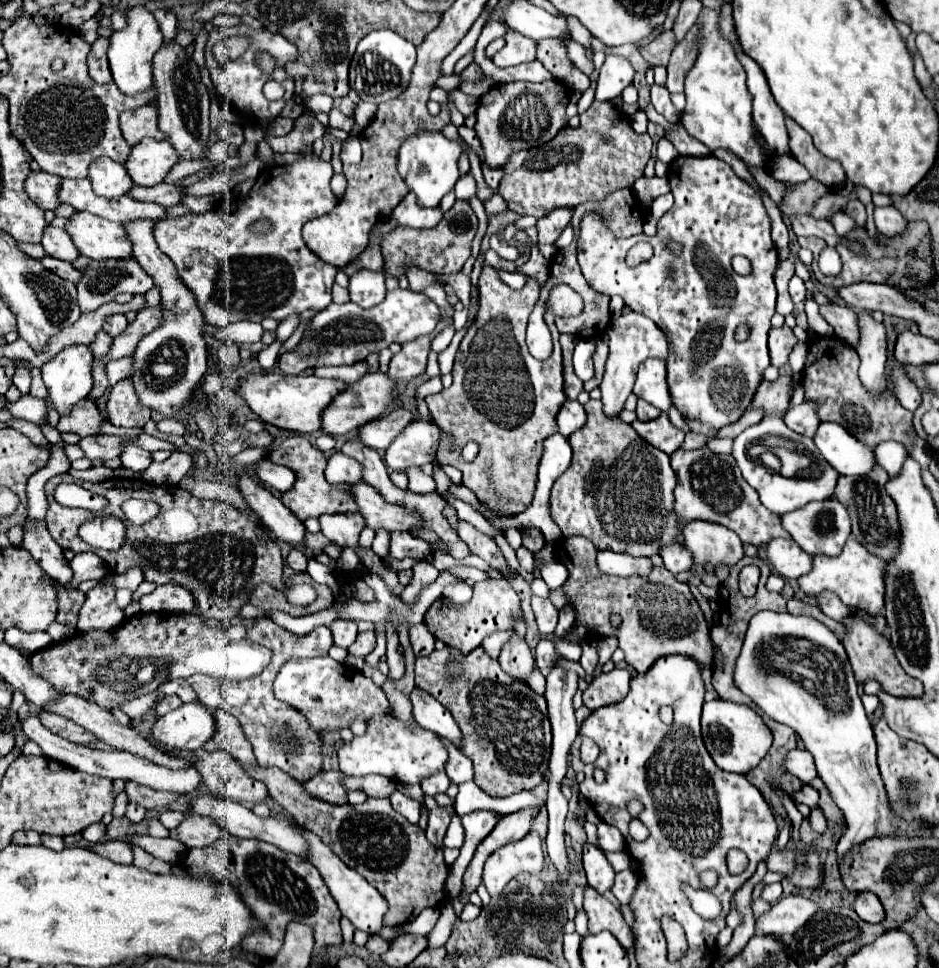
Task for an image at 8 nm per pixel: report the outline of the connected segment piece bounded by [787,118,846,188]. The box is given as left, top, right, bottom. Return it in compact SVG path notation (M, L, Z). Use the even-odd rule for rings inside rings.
M787 118L787 130L789 130L789 138L791 138L789 140L791 152L811 172L811 178L823 182L829 188L846 180L846 175L843 172L843 168L841 168L841 164L835 162L835 160L827 160L813 146L813 140L811 140L809 132L805 132L795 120Z

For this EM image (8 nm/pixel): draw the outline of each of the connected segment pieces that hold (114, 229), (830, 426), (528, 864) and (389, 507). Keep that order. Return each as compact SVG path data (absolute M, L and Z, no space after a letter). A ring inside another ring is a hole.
M73 212L73 216L69 216L63 230L71 236L79 254L89 256L93 260L111 260L111 258L131 256L131 244L127 244L127 236L125 236L123 226L119 222L109 222L99 216L89 214L89 212Z
M821 422L813 442L821 456L839 474L861 476L877 464L873 450L867 450L863 442L855 440L843 426L835 422Z
M529 832L523 840L507 844L495 850L483 870L483 884L491 896L499 896L507 882L519 872L539 874L543 868L543 850L541 838L537 832Z
M365 482L351 486L351 494L359 506L359 514L365 518L367 528L373 530L385 528L393 532L393 530L407 530L411 528L411 524L419 522L419 516L399 508L397 504L387 504L379 496L379 492L375 492L375 488L371 488Z

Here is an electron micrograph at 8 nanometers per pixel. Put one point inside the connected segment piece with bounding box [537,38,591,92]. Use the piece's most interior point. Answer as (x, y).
(552, 53)

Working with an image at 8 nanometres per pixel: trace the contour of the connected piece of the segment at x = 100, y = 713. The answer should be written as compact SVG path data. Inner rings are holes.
M59 694L57 700L47 702L47 704L43 706L43 710L45 710L45 712L59 714L59 716L63 716L63 718L67 718L67 720L73 720L75 724L79 724L81 728L87 728L89 732L93 732L95 736L99 736L99 740L111 744L113 748L127 750L127 752L131 752L131 754L139 754L139 756L149 758L149 760L155 760L155 762L159 762L159 764L163 764L163 766L167 766L167 768L185 768L185 766L193 766L193 764L189 764L189 762L185 762L185 760L181 760L181 758L167 756L167 754L163 754L161 750L153 748L153 746L151 746L141 734L137 734L133 728L129 728L129 726L121 726L109 710L99 708L95 702L83 700L81 696L75 696L75 694Z

